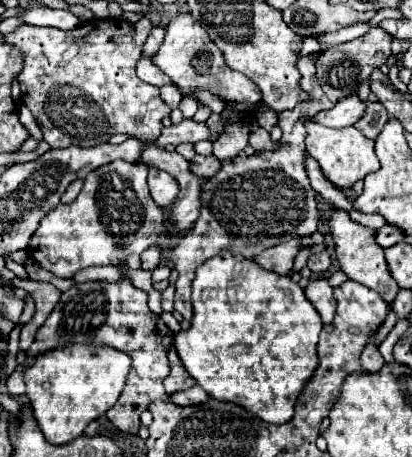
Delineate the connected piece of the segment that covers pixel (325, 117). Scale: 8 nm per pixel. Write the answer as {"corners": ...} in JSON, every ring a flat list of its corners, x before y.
{"corners":[[357,94,349,98,341,98,331,110,321,110,319,114,313,116,313,122,321,122,323,126,329,128,345,128,353,126,365,112,365,104,357,98]]}

